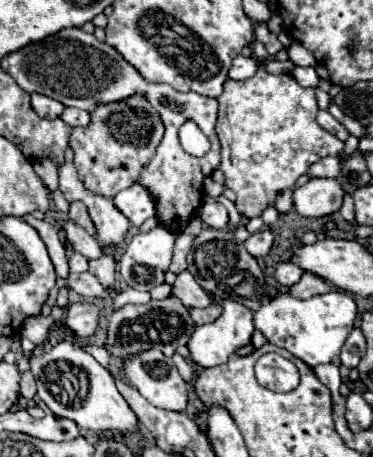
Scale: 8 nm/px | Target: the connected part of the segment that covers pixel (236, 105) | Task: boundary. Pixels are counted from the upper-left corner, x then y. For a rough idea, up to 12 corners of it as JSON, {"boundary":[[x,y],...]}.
{"boundary":[[264,68],[226,80],[220,170],[246,218],[344,142]]}

